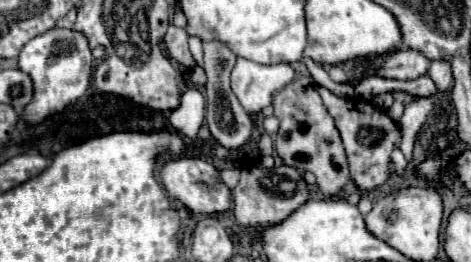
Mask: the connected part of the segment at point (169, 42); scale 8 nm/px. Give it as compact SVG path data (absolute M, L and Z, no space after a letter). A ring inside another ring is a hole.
M170 24L168 26L168 34L164 38L164 44L168 48L170 58L174 58L176 62L180 62L186 68L194 68L196 66L196 62L190 56L190 50L188 50L188 34L186 34L184 28L178 28L178 26Z

